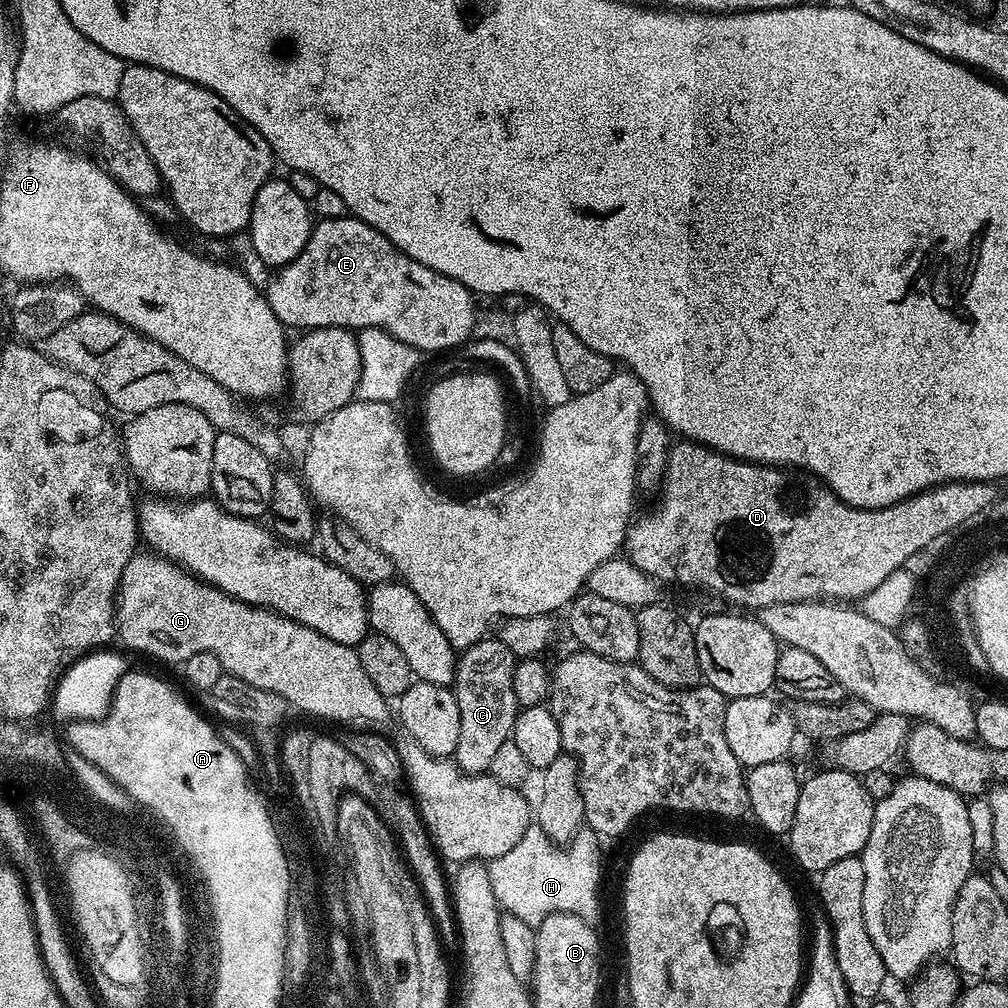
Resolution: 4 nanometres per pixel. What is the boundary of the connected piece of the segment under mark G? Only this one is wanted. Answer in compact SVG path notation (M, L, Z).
M144 550L126 562L126 570L120 575L120 591L116 593L116 630L118 640L136 652L145 652L156 660L179 665L191 655L209 652L218 658L223 671L230 676L250 682L260 690L282 694L282 698L293 709L308 716L321 716L336 724L345 724L348 730L364 730L369 726L380 726L388 716L389 701L370 682L355 647L339 644L297 620L291 620L273 612L271 608L256 608L226 594L221 588L205 584L193 576L187 568L180 567L175 560Z

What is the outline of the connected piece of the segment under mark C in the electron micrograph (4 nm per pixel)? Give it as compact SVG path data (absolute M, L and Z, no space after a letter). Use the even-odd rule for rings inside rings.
M487 636L457 657L453 692L459 710L459 738L454 762L465 775L487 773L495 751L511 737L516 721L513 672L516 657L496 636Z

